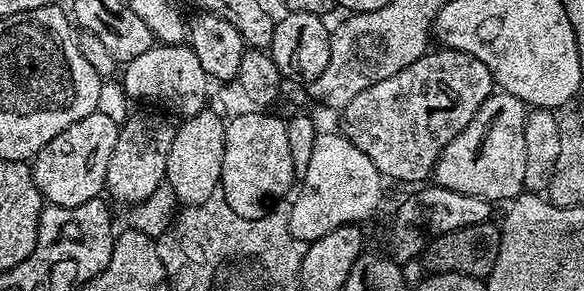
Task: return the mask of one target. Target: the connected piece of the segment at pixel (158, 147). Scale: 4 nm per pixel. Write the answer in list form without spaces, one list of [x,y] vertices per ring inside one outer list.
[[[130,115],[117,129],[115,150],[107,162],[105,187],[121,204],[134,206],[151,198],[162,187],[167,170],[167,154],[171,150],[174,125],[161,116]]]

